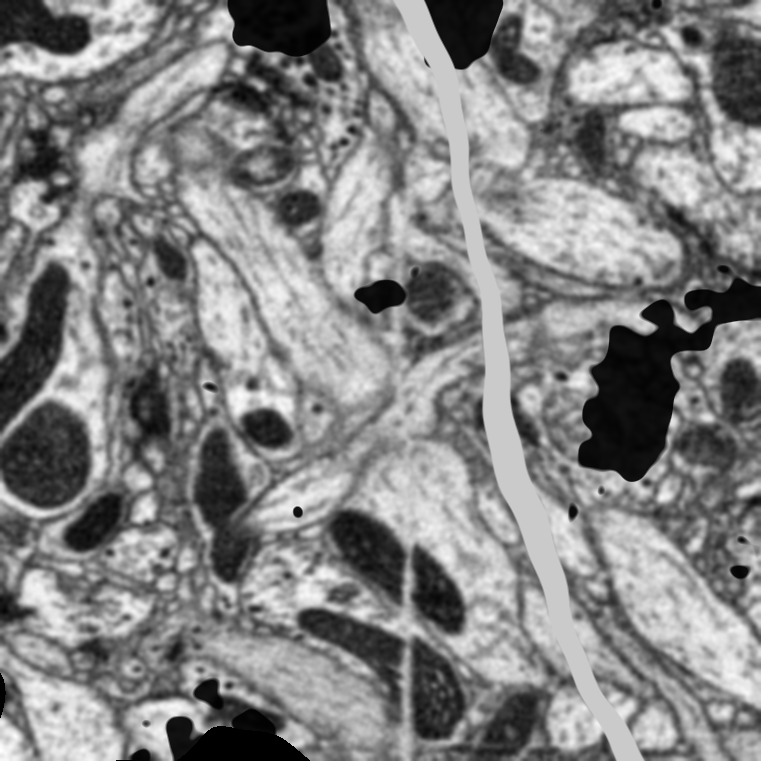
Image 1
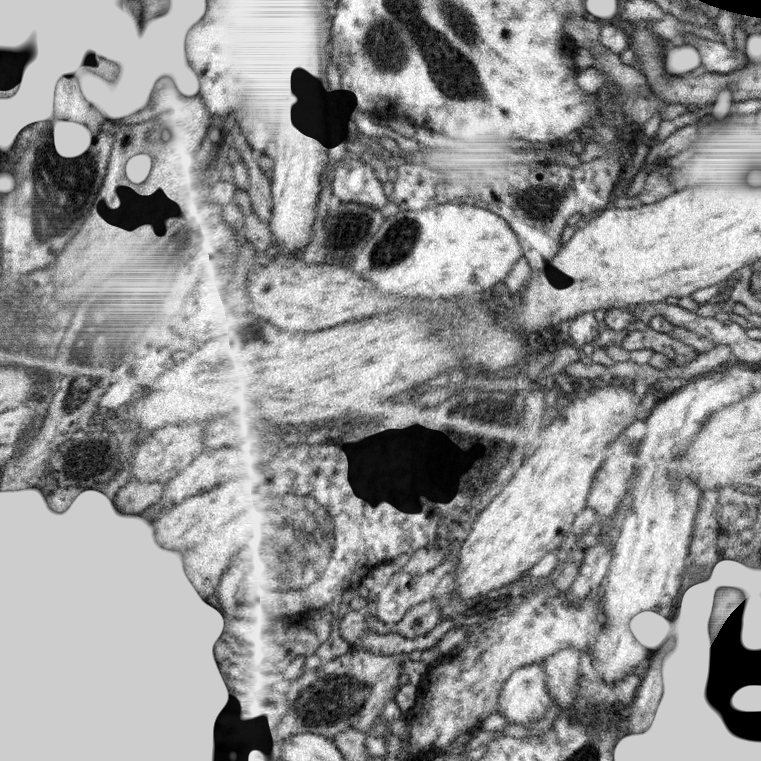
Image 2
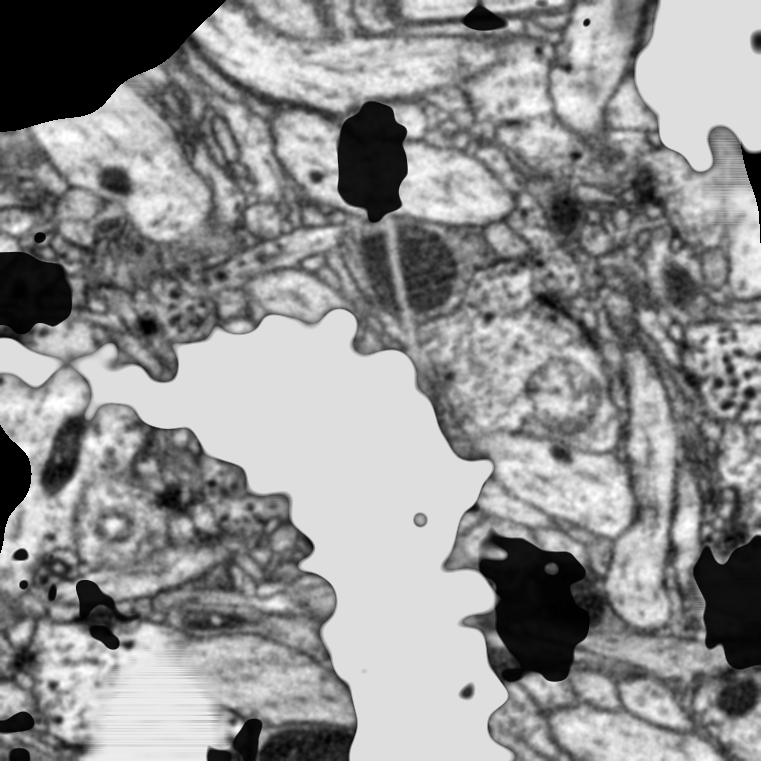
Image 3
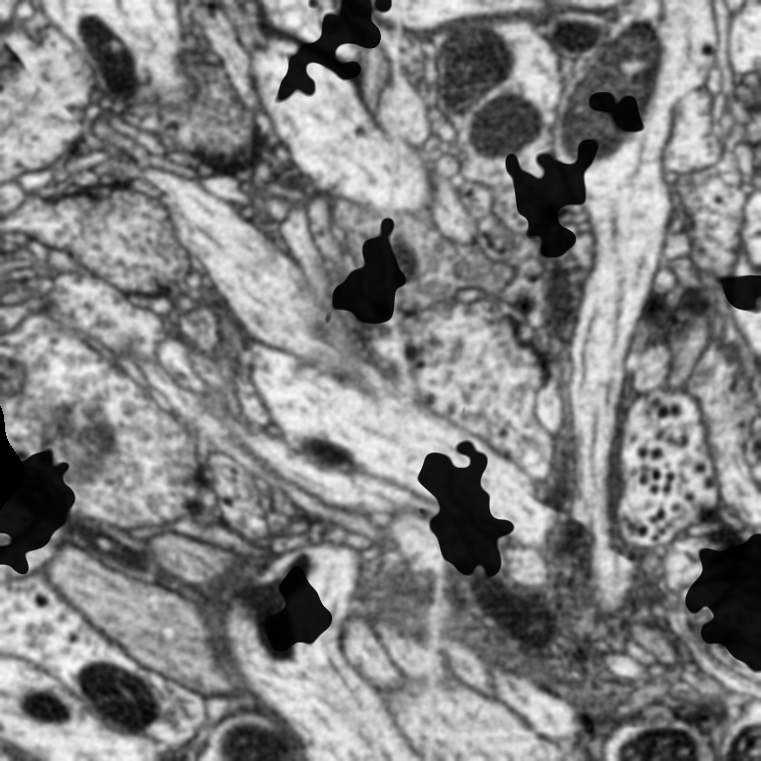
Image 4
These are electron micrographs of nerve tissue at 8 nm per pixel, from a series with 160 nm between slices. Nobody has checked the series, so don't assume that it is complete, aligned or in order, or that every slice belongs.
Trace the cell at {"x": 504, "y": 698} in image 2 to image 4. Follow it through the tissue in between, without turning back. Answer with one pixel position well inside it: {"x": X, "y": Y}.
{"x": 695, "y": 149}

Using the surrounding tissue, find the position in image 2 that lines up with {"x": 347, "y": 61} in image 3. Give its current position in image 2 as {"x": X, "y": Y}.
{"x": 692, "y": 463}

